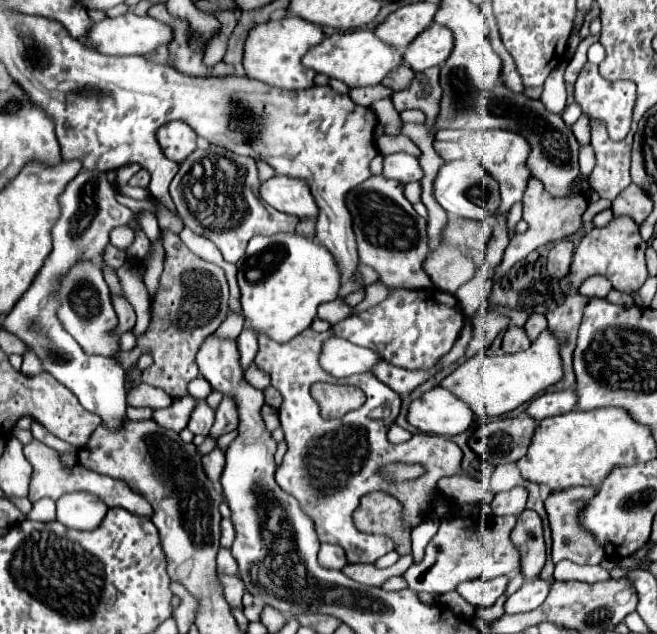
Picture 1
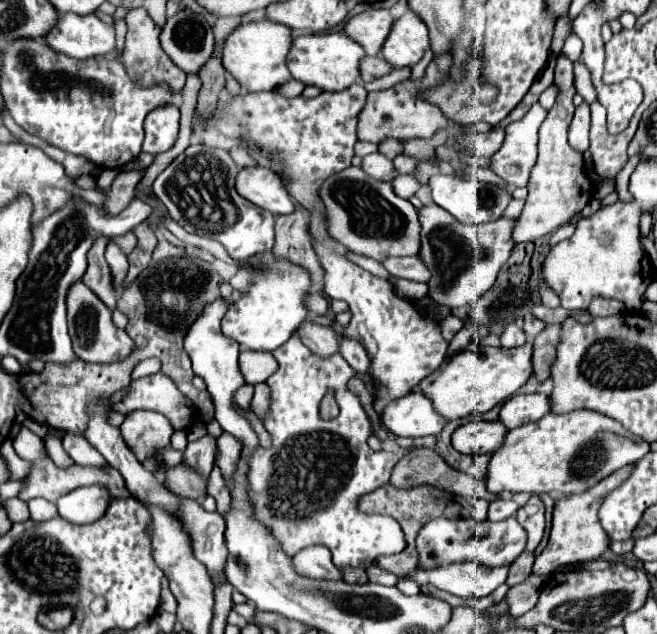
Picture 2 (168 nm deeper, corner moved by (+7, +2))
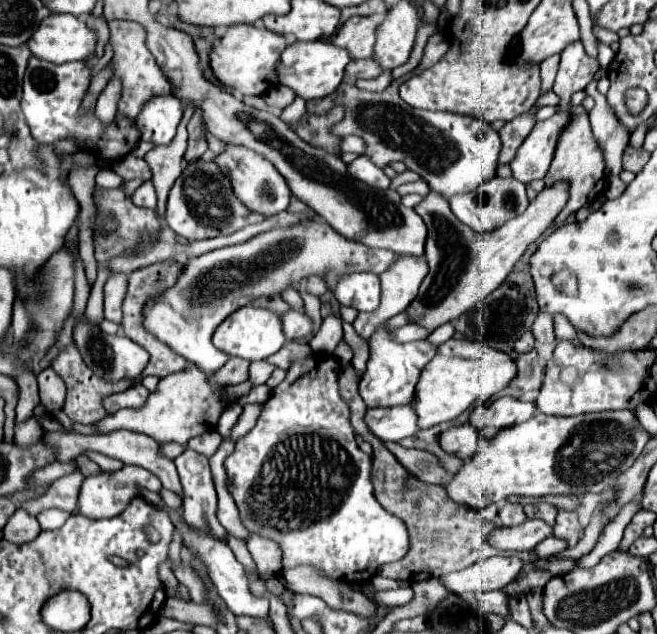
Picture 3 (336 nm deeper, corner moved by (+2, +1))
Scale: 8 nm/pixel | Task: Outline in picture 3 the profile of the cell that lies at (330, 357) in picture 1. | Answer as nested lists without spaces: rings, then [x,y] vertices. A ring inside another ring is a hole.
[[[295,310],[283,312],[281,324],[283,324],[283,332],[285,332],[287,340],[301,340],[307,334],[311,334],[311,330],[313,330],[313,324],[305,316],[305,312],[295,312]]]

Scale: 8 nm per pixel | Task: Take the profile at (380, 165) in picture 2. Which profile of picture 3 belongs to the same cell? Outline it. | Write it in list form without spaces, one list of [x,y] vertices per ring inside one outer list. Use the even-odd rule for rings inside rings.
[[[357,156],[349,166],[347,172],[355,178],[365,182],[371,188],[379,188],[379,190],[387,190],[389,188],[389,178],[383,174],[381,168],[377,168],[367,156]]]

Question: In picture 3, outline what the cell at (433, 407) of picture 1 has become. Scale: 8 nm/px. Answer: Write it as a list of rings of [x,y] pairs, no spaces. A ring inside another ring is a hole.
[[[407,406],[397,408],[369,408],[365,412],[367,428],[383,442],[399,442],[417,434],[417,414]]]

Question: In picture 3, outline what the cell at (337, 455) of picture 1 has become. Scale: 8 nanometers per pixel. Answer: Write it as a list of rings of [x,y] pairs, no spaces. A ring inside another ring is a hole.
[[[313,354],[291,364],[287,378],[263,404],[255,428],[239,438],[235,452],[225,458],[225,472],[241,524],[281,548],[283,568],[313,566],[327,578],[359,586],[369,582],[379,566],[401,560],[409,550],[409,536],[403,522],[385,512],[373,496],[371,456],[363,454],[355,442],[349,406],[339,394],[337,370],[337,360],[327,354]]]

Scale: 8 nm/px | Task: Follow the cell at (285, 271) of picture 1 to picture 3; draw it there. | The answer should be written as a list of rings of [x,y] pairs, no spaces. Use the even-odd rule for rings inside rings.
[[[245,306],[239,308],[237,312],[233,312],[229,318],[225,318],[225,322],[221,322],[217,326],[217,330],[213,332],[213,344],[229,354],[229,356],[239,356],[245,358],[249,362],[253,360],[265,360],[271,354],[275,354],[283,344],[285,344],[285,334],[279,326],[279,314],[269,312],[269,310],[261,310],[255,306]]]

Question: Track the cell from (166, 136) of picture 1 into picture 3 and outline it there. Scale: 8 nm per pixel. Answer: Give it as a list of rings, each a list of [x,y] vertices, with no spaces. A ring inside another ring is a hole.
[[[173,94],[153,96],[145,102],[135,126],[141,130],[141,138],[153,144],[169,144],[177,132],[179,120],[183,116],[183,104]]]

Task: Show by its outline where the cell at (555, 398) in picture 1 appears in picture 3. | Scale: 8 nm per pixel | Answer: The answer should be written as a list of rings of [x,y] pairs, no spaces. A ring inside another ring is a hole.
[[[501,396],[491,404],[481,404],[471,414],[469,424],[477,430],[503,430],[525,422],[535,414],[533,402],[521,402],[511,396]]]

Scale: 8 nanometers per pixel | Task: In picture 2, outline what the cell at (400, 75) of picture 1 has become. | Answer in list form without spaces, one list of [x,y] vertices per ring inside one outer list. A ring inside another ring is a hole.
[[[382,55],[364,57],[364,59],[362,59],[362,81],[380,79],[380,77],[388,75],[392,69],[394,69],[394,67],[392,67]]]

